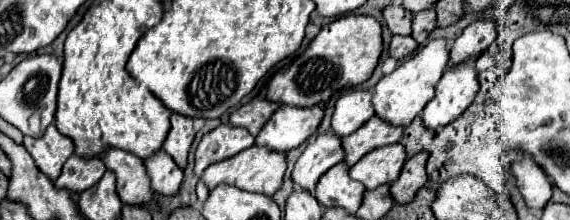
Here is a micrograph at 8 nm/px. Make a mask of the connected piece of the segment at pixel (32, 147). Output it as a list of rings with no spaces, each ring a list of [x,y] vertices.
[[[51,124],[43,136],[39,138],[31,138],[25,136],[23,138],[23,146],[27,148],[27,152],[33,156],[35,164],[39,166],[39,170],[49,176],[51,180],[55,180],[65,164],[65,160],[73,154],[75,144],[73,140],[69,140],[67,136],[63,136],[55,124]]]

